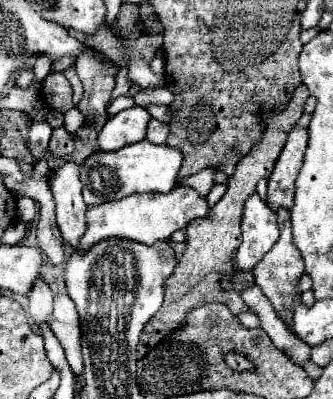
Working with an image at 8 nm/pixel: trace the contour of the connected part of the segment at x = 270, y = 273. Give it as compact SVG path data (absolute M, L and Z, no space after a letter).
M286 207L278 209L278 227L280 227L280 239L276 241L276 245L270 249L270 253L254 267L254 277L256 277L256 285L264 291L264 295L270 299L272 307L276 309L276 313L280 315L280 319L284 319L288 323L288 319L292 319L290 313L290 305L292 305L292 297L298 295L296 291L296 281L300 279L300 275L304 273L304 263L300 259L300 253L296 251L296 245L292 243L292 219L290 219L290 211Z

